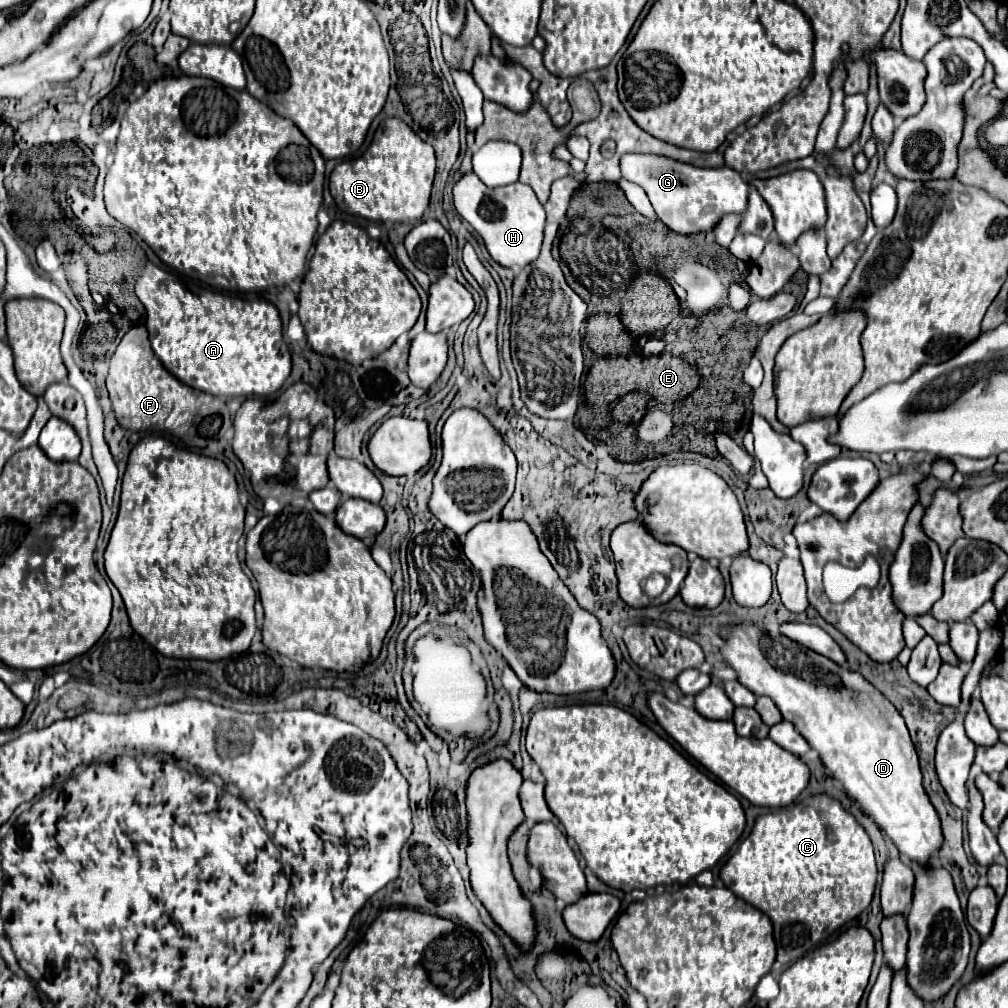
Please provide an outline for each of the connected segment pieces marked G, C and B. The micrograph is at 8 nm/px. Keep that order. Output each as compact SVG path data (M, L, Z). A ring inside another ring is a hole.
M626 155L620 161L622 177L640 185L646 195L650 197L660 221L668 225L676 233L698 233L698 231L708 231L714 227L714 221L722 217L722 213L744 213L748 205L748 183L730 167L716 167L716 169L706 169L706 167L694 167L686 165L680 161L670 161L664 157L648 157L648 155Z
M806 799L802 805L758 817L752 833L722 867L720 879L732 893L772 919L774 939L778 945L776 961L788 965L810 953L820 939L858 917L870 905L878 881L878 867L866 831L840 807L838 801Z
M386 119L370 147L356 159L340 163L330 175L330 193L338 209L373 222L404 223L422 219L430 203L436 159L434 149L422 141L402 119Z

